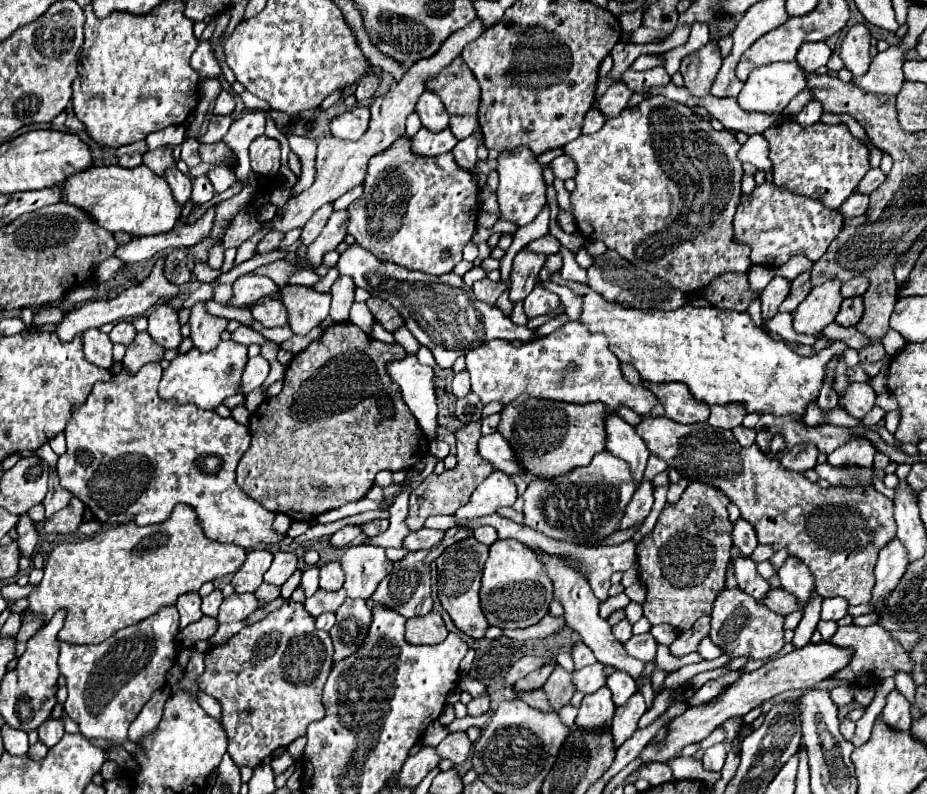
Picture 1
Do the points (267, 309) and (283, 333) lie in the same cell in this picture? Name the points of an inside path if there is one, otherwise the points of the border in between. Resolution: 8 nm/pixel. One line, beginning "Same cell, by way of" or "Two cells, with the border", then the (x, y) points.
Two cells, with the border (253, 321), (260, 322), (262, 326), (269, 329), (275, 327), (282, 327), (287, 324)

